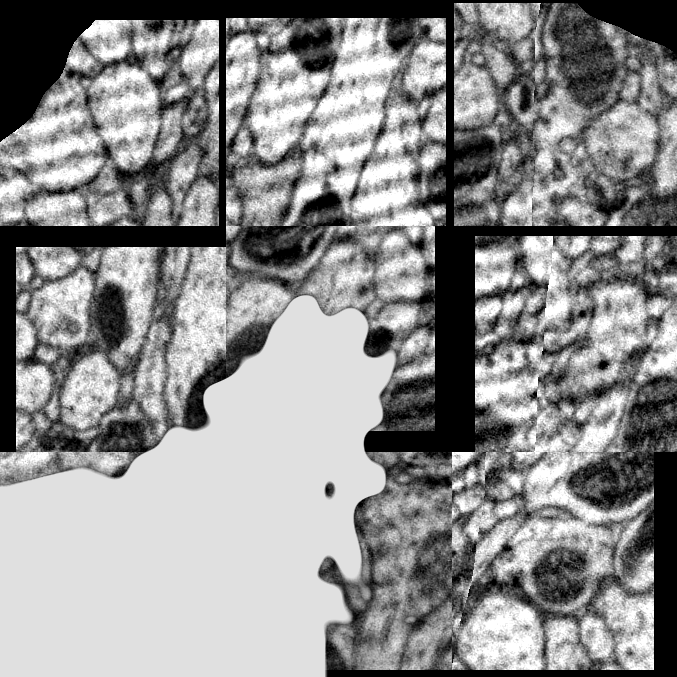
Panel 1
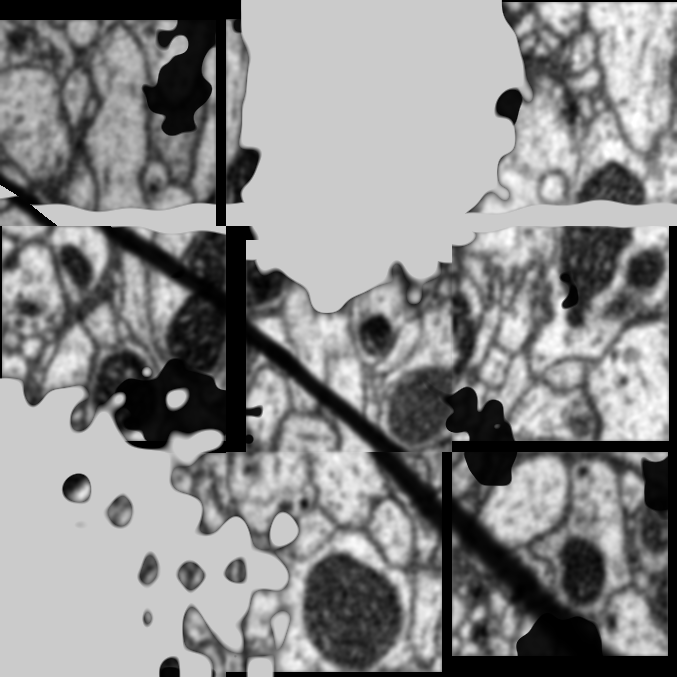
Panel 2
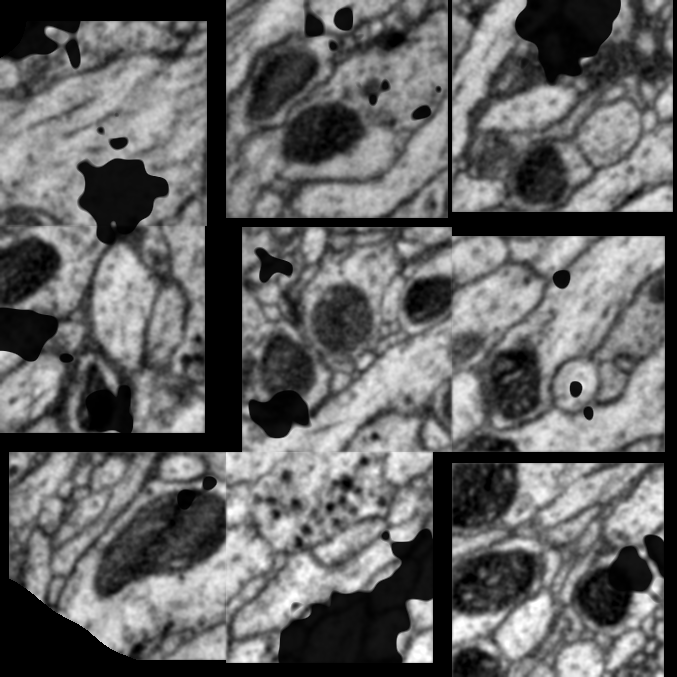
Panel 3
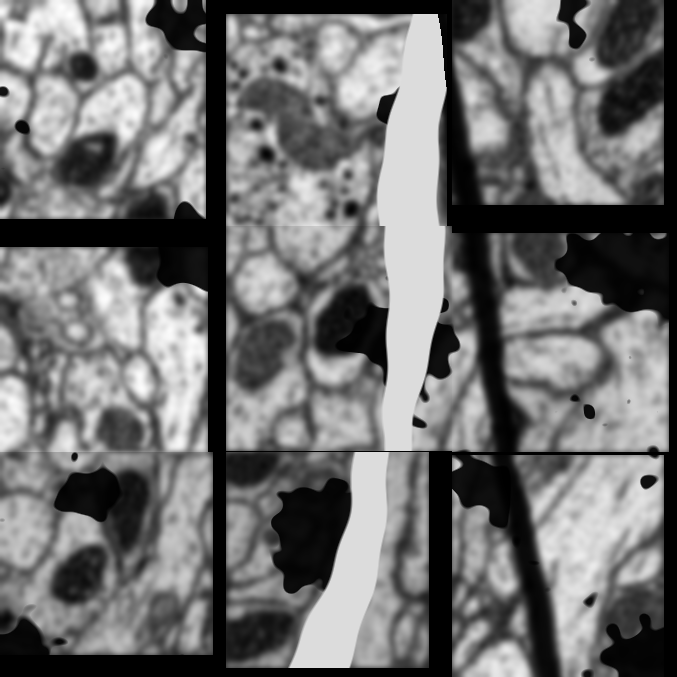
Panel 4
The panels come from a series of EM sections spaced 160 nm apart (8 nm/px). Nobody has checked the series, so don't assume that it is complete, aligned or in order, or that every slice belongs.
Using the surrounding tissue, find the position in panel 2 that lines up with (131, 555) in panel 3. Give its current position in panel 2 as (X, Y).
(352, 665)

